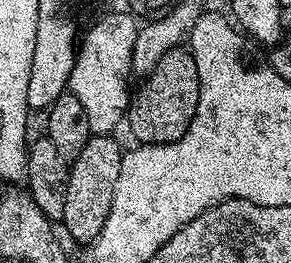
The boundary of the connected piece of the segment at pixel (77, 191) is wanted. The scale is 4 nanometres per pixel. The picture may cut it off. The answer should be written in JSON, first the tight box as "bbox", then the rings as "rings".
{"bbox":[61,134,124,242],"rings":[[[110,134],[94,135],[85,144],[85,148],[81,148],[81,156],[77,156],[77,160],[70,163],[71,175],[67,181],[65,212],[61,225],[75,242],[94,242],[101,228],[105,228],[105,220],[109,220],[109,208],[113,208],[113,191],[117,188],[117,175],[121,173],[121,160],[124,155],[115,140]]]}

